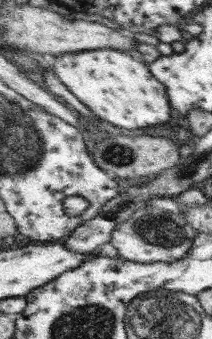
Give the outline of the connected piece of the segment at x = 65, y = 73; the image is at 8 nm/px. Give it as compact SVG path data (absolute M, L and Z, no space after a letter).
M103 49L58 55L53 70L73 94L115 126L137 130L173 120L169 88L155 78L145 62L127 51Z

